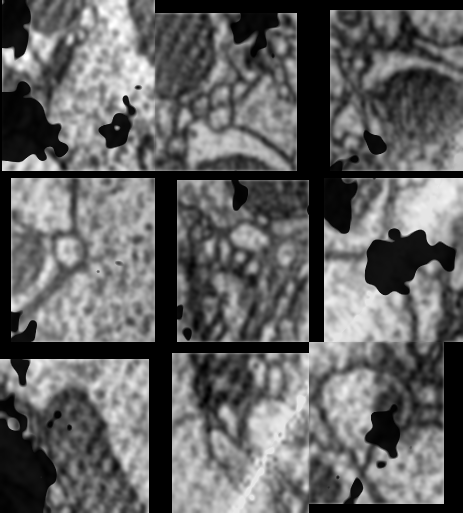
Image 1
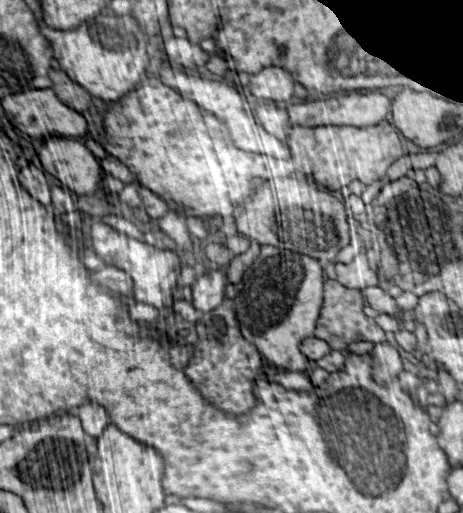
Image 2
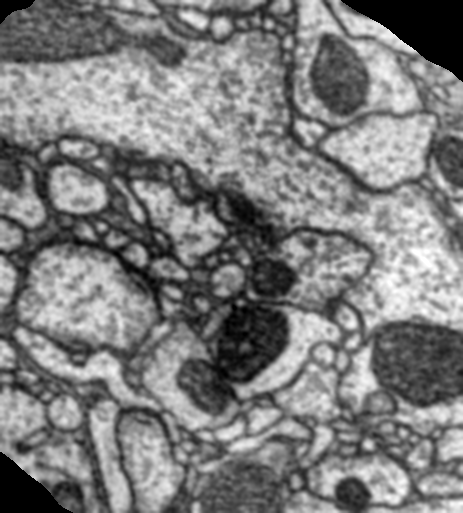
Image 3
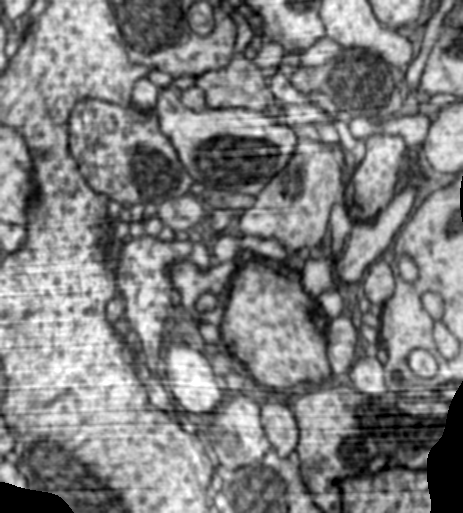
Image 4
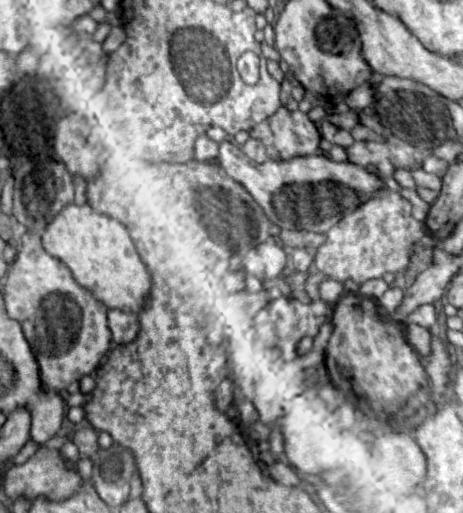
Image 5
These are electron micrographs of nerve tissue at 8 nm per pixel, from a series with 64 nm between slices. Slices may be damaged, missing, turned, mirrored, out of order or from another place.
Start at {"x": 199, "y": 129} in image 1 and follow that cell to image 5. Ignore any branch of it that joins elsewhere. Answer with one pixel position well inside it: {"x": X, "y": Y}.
{"x": 309, "y": 194}

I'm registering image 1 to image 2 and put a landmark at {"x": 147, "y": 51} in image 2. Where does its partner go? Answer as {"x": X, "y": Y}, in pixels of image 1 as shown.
{"x": 402, "y": 372}

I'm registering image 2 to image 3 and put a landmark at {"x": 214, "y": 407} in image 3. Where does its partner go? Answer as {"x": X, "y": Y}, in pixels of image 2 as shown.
{"x": 325, "y": 233}

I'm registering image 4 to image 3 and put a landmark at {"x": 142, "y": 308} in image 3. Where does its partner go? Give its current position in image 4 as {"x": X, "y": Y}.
{"x": 254, "y": 272}

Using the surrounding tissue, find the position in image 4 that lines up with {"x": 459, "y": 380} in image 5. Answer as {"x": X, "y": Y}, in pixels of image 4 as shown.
{"x": 353, "y": 367}

